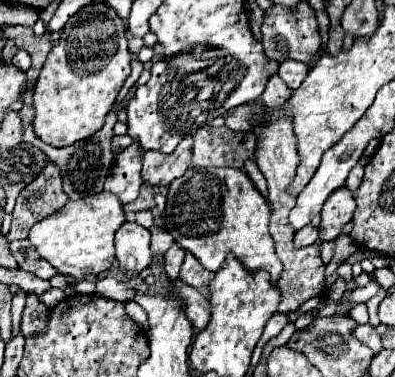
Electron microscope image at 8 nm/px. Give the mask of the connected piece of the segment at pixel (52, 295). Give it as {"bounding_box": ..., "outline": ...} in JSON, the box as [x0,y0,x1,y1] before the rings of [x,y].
{"bounding_box":[39,287,66,308],"outline":[[[51,287],[44,294],[39,296],[39,300],[49,308],[54,308],[61,300],[66,298],[64,292],[60,289]]]}

